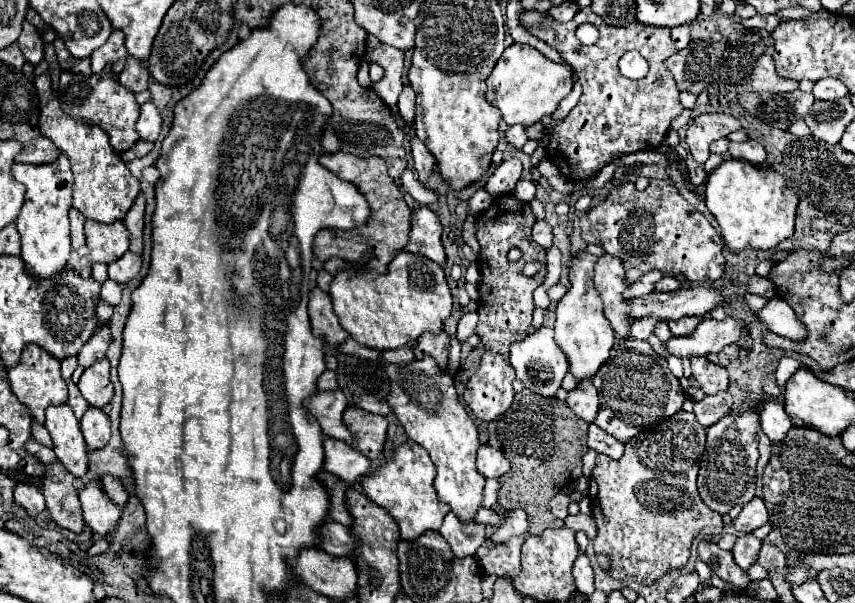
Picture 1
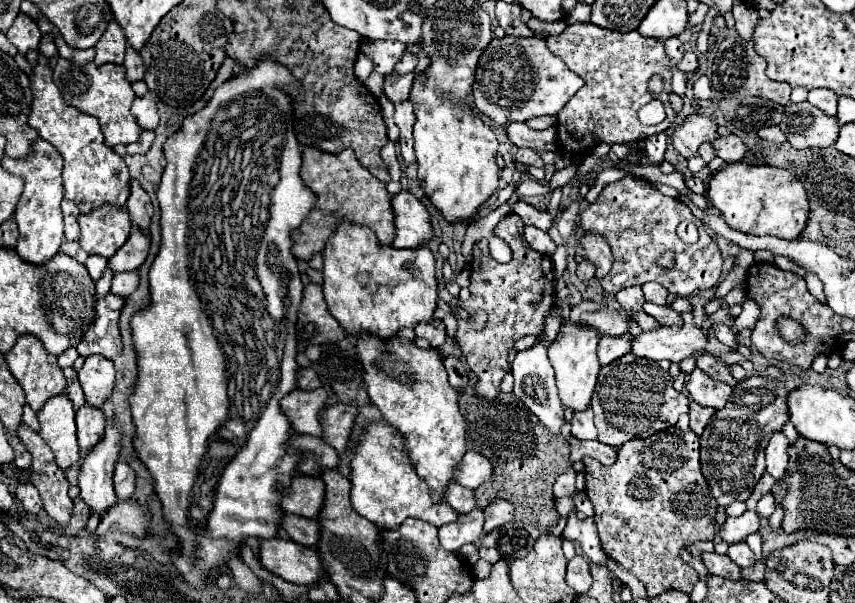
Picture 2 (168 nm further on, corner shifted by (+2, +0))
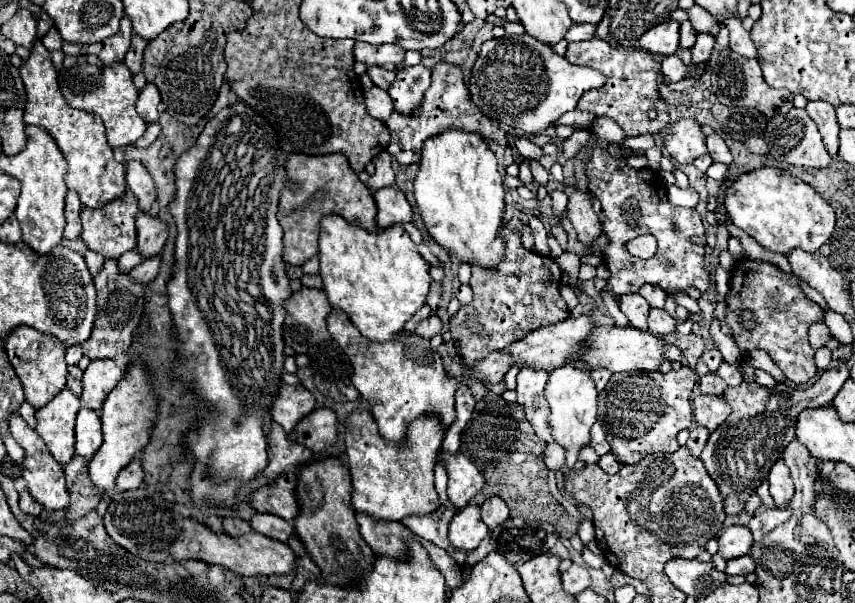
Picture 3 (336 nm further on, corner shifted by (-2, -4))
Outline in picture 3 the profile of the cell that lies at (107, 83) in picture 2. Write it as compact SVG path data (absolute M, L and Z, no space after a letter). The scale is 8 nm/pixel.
M94 54L66 56L64 66L58 72L58 84L60 84L60 92L62 92L64 100L72 108L82 108L82 110L88 110L102 118L102 122L106 126L108 144L112 148L130 146L138 138L142 138L142 134L146 130L146 122L136 112L138 90L132 84L132 74L126 68L126 64L120 62L114 66L106 66Z

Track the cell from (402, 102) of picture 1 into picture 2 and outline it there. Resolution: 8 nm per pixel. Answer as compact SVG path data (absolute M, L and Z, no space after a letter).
M390 72L384 76L384 94L392 100L406 100L410 96L410 88L414 82L414 74L396 74Z

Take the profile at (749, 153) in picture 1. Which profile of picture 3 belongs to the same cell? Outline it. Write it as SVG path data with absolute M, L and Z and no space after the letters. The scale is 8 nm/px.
M710 134L706 138L706 146L708 146L708 154L712 156L714 162L722 162L722 164L730 164L732 162L732 152L730 152L726 142L718 134Z

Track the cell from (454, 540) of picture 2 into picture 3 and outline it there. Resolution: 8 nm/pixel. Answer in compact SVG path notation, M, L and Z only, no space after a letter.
M464 506L450 522L450 544L462 550L474 550L488 536L488 526L480 518L478 506Z

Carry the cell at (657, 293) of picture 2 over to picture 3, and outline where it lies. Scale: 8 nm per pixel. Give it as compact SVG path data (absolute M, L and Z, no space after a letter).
M644 284L642 288L640 288L640 294L646 298L646 302L650 304L650 306L654 306L654 308L664 308L664 304L666 304L666 298L668 298L668 294L660 288L660 286L652 286L652 284Z

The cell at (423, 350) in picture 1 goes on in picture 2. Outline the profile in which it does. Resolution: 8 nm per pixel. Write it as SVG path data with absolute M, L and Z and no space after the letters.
M432 318L430 322L420 322L414 330L416 330L416 338L426 338L432 344L432 348L440 348L446 340L444 322L436 318Z

